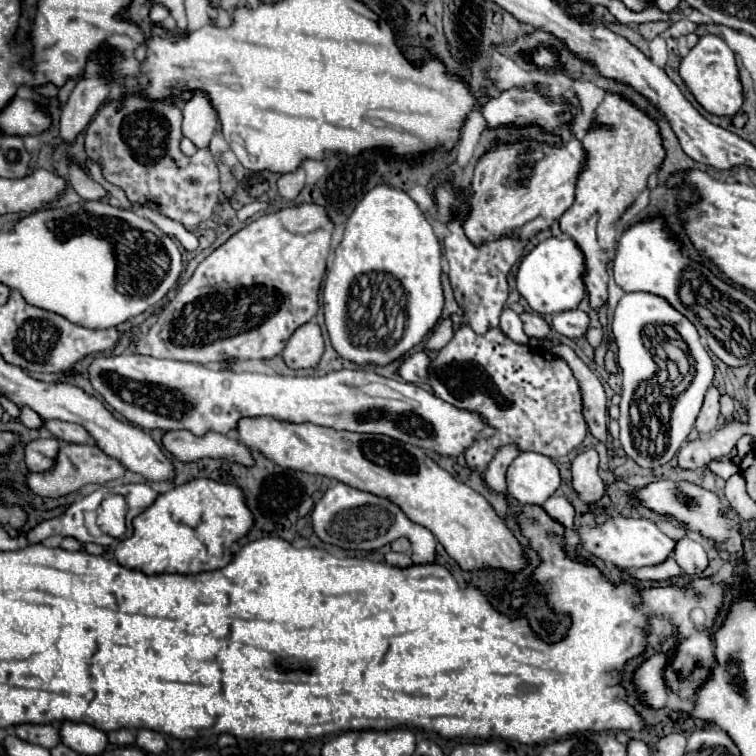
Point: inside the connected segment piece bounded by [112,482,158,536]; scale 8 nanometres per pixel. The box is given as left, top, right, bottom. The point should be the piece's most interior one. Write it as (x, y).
(140, 496)

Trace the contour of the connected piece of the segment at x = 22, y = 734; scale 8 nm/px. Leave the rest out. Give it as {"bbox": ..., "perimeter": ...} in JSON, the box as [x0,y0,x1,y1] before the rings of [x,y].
{"bbox":[14,724,60,748],"perimeter":[[[18,724],[14,728],[14,734],[26,742],[32,742],[44,748],[54,748],[60,742],[58,726],[52,726],[52,724]]]}

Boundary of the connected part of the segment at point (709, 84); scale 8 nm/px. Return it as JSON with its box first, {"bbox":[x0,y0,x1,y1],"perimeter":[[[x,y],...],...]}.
{"bbox":[680,34,744,116],"perimeter":[[[714,34],[700,36],[696,46],[682,58],[680,76],[706,112],[714,116],[736,116],[738,110],[742,108],[744,96],[742,96],[742,82],[738,74],[736,58],[724,38]]]}

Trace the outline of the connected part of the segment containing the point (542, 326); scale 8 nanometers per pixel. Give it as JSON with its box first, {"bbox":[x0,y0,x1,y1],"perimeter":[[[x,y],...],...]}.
{"bbox":[520,312,550,338],"perimeter":[[[522,312],[520,320],[524,322],[524,332],[530,338],[546,338],[550,334],[550,326],[546,324],[546,320],[536,314],[536,312]]]}

